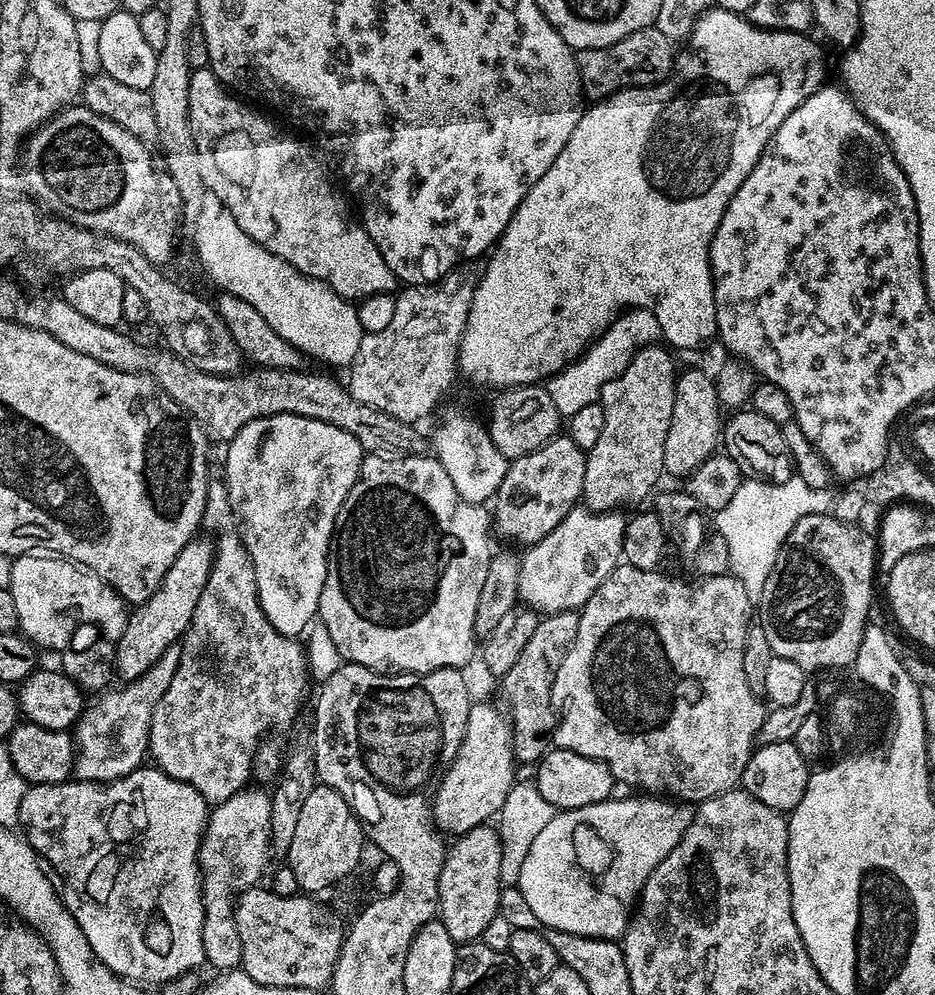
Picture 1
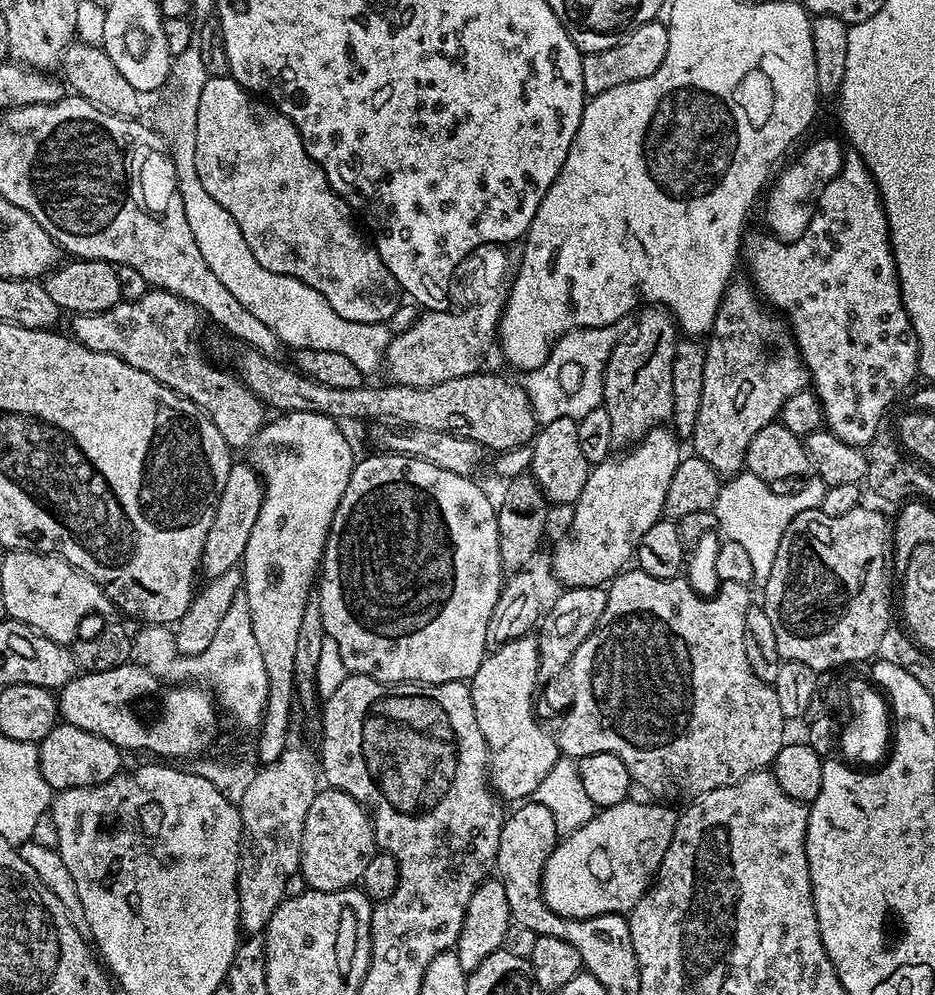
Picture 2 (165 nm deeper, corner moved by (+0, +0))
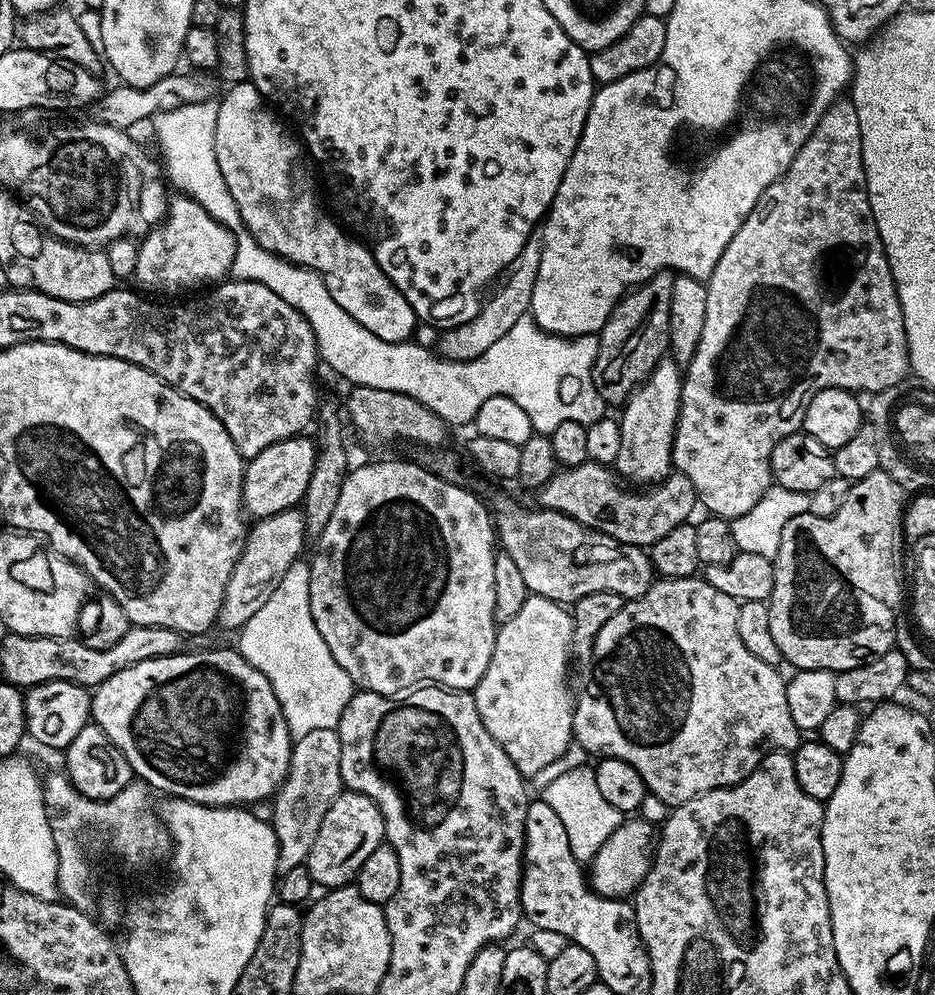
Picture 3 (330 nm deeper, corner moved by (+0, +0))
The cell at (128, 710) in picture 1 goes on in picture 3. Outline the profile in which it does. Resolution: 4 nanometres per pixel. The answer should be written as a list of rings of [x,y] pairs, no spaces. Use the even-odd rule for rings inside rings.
[[[287,508],[273,516],[262,516],[255,521],[256,525],[248,528],[248,536],[244,539],[244,549],[230,574],[230,582],[226,584],[226,594],[222,598],[220,613],[216,619],[219,627],[239,630],[262,610],[262,606],[270,603],[276,596],[278,582],[286,575],[286,570],[296,560],[301,559],[300,552],[306,545],[304,530],[304,513],[296,508]]]

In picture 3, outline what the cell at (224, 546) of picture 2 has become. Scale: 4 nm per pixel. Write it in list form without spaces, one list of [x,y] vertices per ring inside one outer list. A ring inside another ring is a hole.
[[[301,434],[299,436],[292,436],[288,440],[279,440],[274,442],[274,446],[266,446],[266,450],[262,450],[262,454],[251,457],[244,465],[244,481],[242,482],[242,498],[244,499],[244,511],[249,517],[259,518],[262,516],[273,516],[279,512],[285,512],[287,508],[296,508],[297,505],[303,501],[304,495],[307,492],[307,487],[310,485],[311,474],[314,472],[316,454],[317,454],[317,441],[310,438],[307,440],[307,435]]]

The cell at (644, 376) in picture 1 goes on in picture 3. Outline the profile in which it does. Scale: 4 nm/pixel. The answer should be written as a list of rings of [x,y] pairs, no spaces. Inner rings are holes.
[[[671,271],[654,274],[639,288],[632,289],[616,304],[603,328],[598,333],[600,345],[592,367],[592,381],[601,401],[617,406],[648,379],[658,361],[665,359],[669,351],[668,323],[670,322]]]

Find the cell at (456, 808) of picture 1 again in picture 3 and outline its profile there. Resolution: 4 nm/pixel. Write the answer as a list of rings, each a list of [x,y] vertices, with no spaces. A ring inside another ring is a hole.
[[[529,594],[526,602],[522,602],[522,610],[518,610],[514,618],[503,621],[496,629],[490,666],[486,666],[486,674],[482,674],[474,695],[478,714],[486,730],[525,778],[533,778],[573,743],[574,695],[568,685],[568,656],[572,655],[572,614],[557,600]]]

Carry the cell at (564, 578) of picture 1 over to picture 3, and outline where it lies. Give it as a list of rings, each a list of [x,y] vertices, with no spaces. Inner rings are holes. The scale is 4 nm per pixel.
[[[665,358],[657,362],[648,379],[628,397],[623,405],[624,413],[618,416],[622,447],[614,468],[632,486],[651,486],[666,479],[673,471],[672,439],[680,413],[680,385],[682,368],[675,360]],[[624,476],[625,477],[624,477]],[[632,483],[632,484],[631,484]]]

